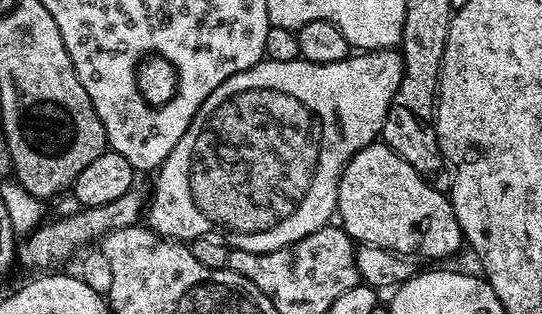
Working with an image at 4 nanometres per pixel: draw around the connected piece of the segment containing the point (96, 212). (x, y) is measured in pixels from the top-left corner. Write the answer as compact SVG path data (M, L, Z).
M131 189L122 194L116 201L107 202L106 205L97 207L85 207L76 209L73 215L64 215L61 219L45 221L34 231L29 231L23 236L18 247L18 263L24 267L44 267L40 269L52 269L55 263L64 263L79 247L87 243L103 240L105 235L118 229L137 226L139 217L146 207L146 195Z

